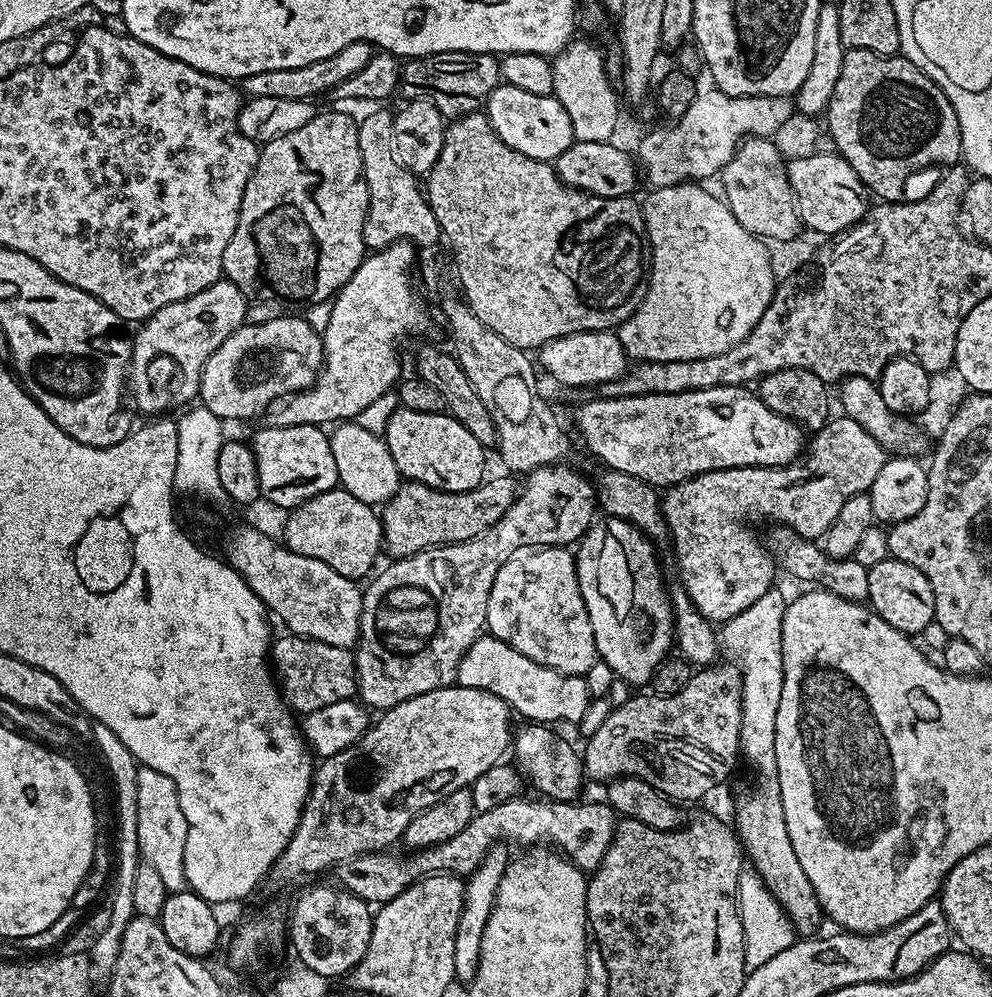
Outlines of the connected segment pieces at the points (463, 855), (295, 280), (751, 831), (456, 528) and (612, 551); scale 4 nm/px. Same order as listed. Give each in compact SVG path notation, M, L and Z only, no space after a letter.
M547 798L524 799L507 800L502 802L502 806L494 806L494 810L477 812L466 830L432 848L412 850L404 854L408 855L404 857L391 856L393 853L385 850L356 856L353 860L343 860L338 865L339 883L358 898L367 900L369 905L379 906L398 898L402 890L415 884L421 876L451 874L467 878L497 842L521 844L519 847L524 850L549 844L559 850L571 864L578 866L581 872L595 872L616 833L618 816L612 811L612 805L607 802L580 804L566 800L553 802Z
M317 111L310 118L310 122L306 122L306 126L301 126L298 130L290 130L290 134L276 136L269 144L260 148L260 157L254 166L250 182L246 182L246 190L242 194L238 226L234 226L234 234L226 246L226 254L222 254L223 279L234 282L234 286L238 286L238 290L242 290L244 296L256 300L278 300L285 305L304 304L303 306L331 301L364 260L366 249L362 226L366 222L367 213L368 191L362 170L362 154L358 150L358 123L355 119L351 120L344 112Z
M773 586L754 602L754 606L746 606L742 614L723 621L722 644L733 661L738 665L742 678L742 730L740 731L740 750L743 759L748 759L750 767L756 771L756 789L740 796L736 800L736 820L734 819L741 843L746 851L751 867L761 876L762 882L769 888L770 894L781 904L782 910L792 920L795 931L801 937L808 938L819 933L822 913L820 903L814 894L814 886L810 886L810 878L806 878L806 870L802 870L798 858L794 854L794 846L790 846L790 834L786 830L786 818L782 814L782 798L778 786L778 758L774 758L774 722L778 719L778 702L782 702L782 682L784 667L782 666L782 618L788 609L789 601Z
M503 475L465 492L443 492L413 480L401 483L397 492L383 503L380 512L380 524L384 527L383 551L387 555L389 552L392 558L413 556L427 548L466 542L482 534L482 530L494 526L516 501L518 484L512 481L515 479L511 475Z
M616 516L603 519L597 519L589 527L574 552L582 602L586 602L586 614L590 614L590 626L594 626L597 657L614 670L617 681L647 685L674 648L670 592L667 587L664 589L664 576L660 573L660 560L652 541L630 522Z

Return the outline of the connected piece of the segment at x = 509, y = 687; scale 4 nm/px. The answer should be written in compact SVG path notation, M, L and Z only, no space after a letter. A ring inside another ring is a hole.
M481 634L466 650L462 662L458 662L456 684L461 688L486 690L508 703L513 713L520 712L528 722L545 726L557 726L565 720L572 724L580 720L588 712L590 697L583 676L562 674L558 670L550 670L550 666L542 666L514 650L506 642L494 638L490 634Z

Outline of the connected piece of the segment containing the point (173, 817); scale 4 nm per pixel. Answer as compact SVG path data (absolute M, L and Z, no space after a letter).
M139 767L138 788L138 844L141 859L161 875L168 892L187 889L185 878L185 848L188 823L178 801L177 784L172 778L149 767Z

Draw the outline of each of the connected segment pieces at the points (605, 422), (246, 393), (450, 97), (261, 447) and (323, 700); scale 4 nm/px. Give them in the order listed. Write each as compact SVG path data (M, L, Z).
M719 384L706 390L690 390L678 394L646 394L645 396L609 396L607 398L595 398L588 400L576 412L576 428L584 439L584 444L613 472L622 474L634 474L634 478L642 478L642 482L651 484L657 489L664 490L674 484L681 484L684 480L691 480L702 472L713 472L723 468L786 468L790 464L797 463L801 459L806 448L806 432L794 421L786 419L782 414L774 414L770 406L766 406L760 400L759 395L748 393L749 389L734 384Z
M282 314L272 321L262 322L261 325L248 325L230 334L214 354L206 362L200 379L198 400L203 407L215 414L217 421L252 420L263 417L285 396L296 392L306 392L312 387L320 368L324 364L324 342L319 331L308 324L303 315L288 316Z
M439 52L409 59L400 73L402 92L408 100L426 99L445 118L477 111L500 83L500 61L490 52Z
M307 424L285 428L264 426L261 429L256 437L251 437L250 443L252 453L256 455L260 495L265 501L268 499L283 510L291 510L339 485L329 433L323 427Z
M284 634L284 637L273 639L270 649L270 663L278 677L288 707L295 713L307 714L314 710L322 710L322 706L330 706L339 700L350 700L357 695L356 691L356 658L349 649L330 646L326 642L310 640L306 636Z

